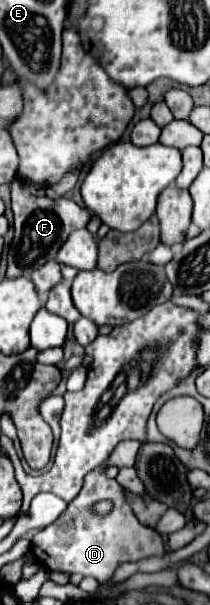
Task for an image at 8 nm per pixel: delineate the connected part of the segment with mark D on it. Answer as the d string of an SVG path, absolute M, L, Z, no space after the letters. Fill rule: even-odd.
M123 440L117 444L115 452L95 470L91 470L85 476L85 484L81 492L77 494L75 500L69 502L65 512L53 522L49 528L39 530L31 538L31 550L35 558L49 570L65 570L69 574L83 574L83 576L93 576L99 582L105 582L113 576L115 568L123 562L137 562L141 558L151 558L151 556L163 556L165 546L157 530L143 526L133 510L131 504L127 502L125 488L117 484L117 480L107 478L105 470L109 466L133 466L135 456L139 450L137 440ZM99 500L111 500L113 508L107 514L97 514L93 506Z

